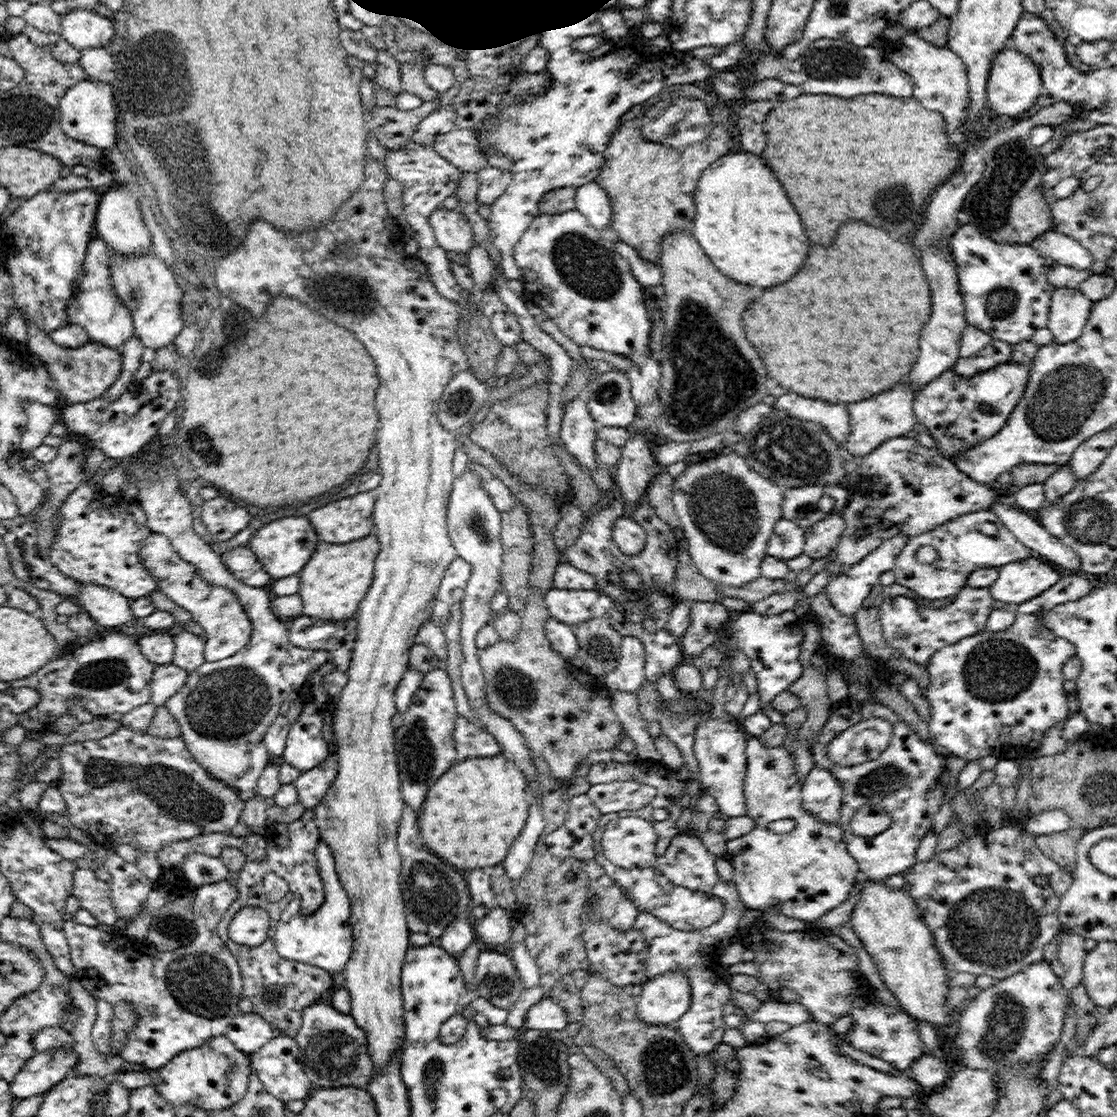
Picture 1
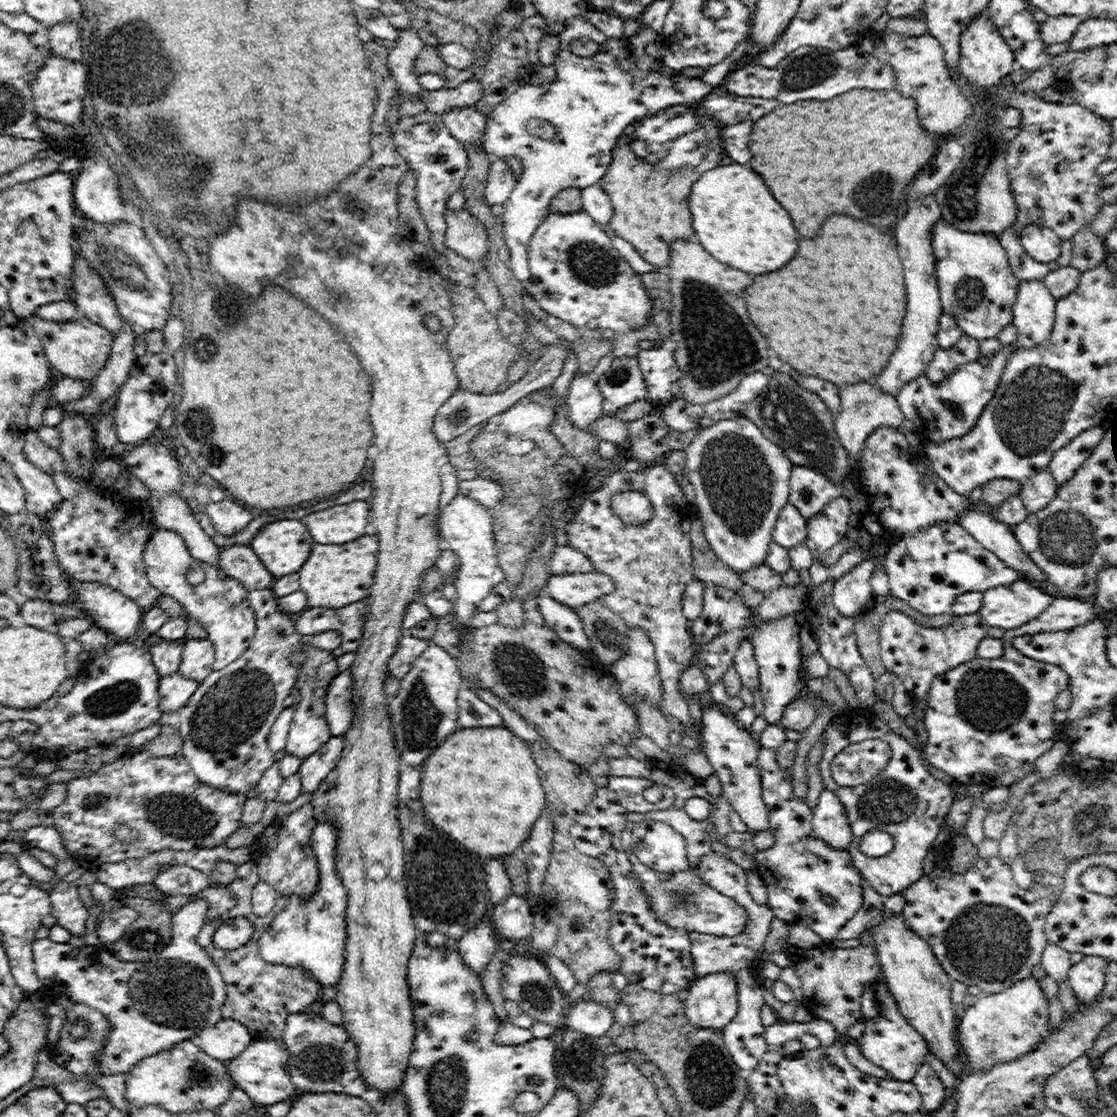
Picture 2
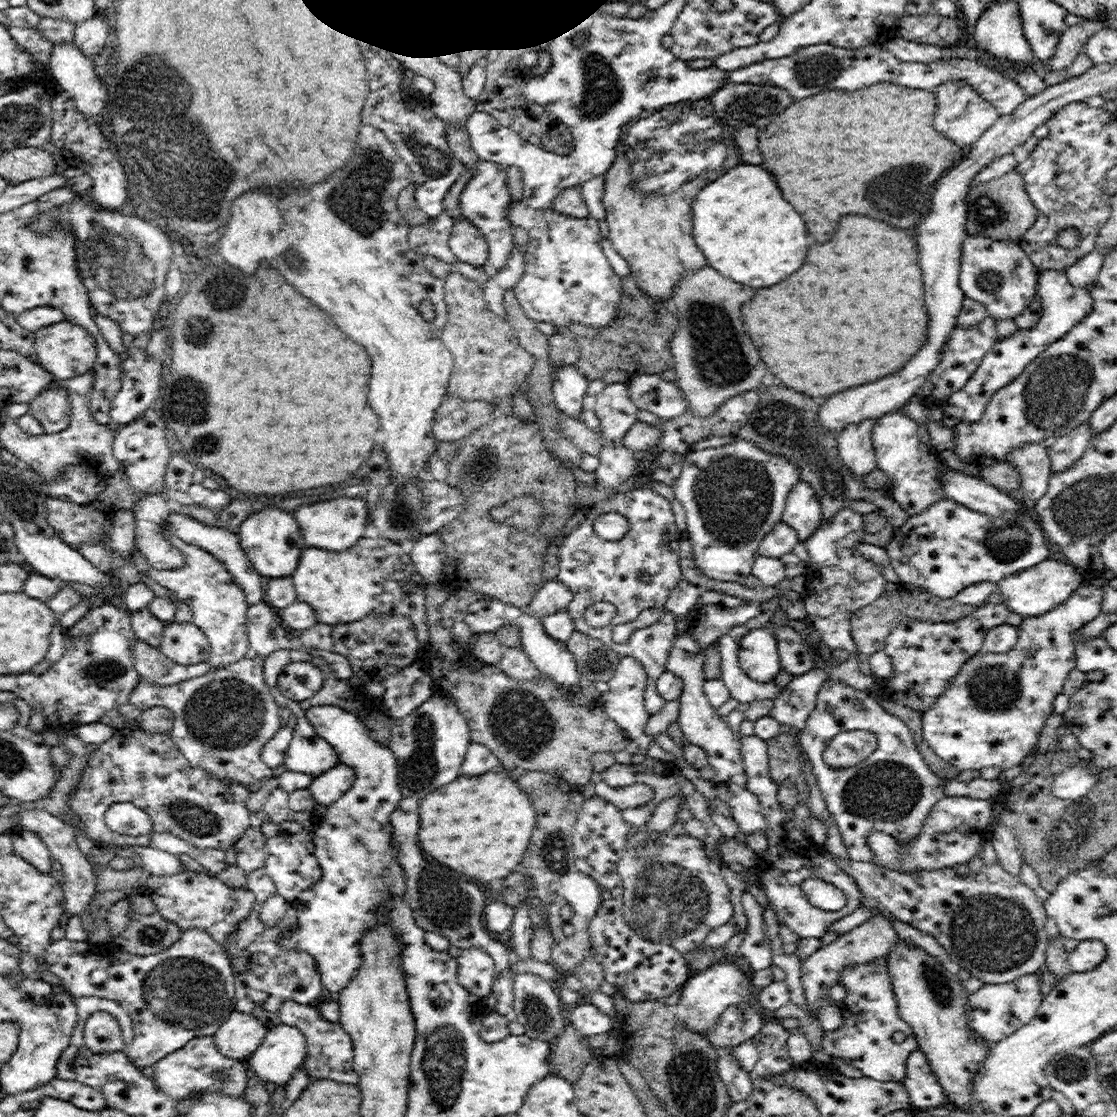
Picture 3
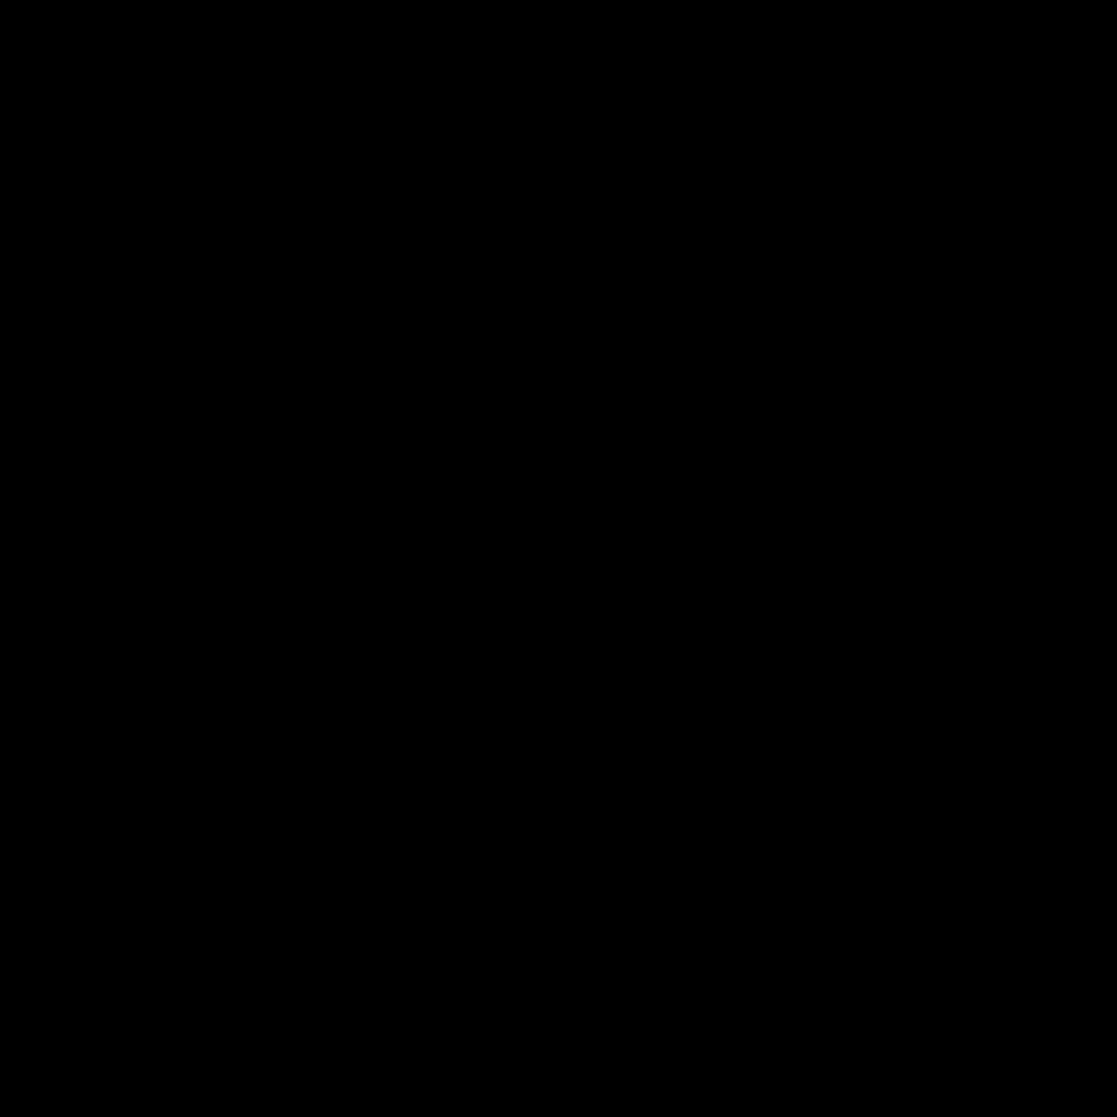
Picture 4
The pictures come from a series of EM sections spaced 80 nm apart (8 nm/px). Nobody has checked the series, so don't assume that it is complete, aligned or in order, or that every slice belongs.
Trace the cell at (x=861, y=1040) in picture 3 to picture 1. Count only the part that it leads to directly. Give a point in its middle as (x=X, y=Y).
(x=885, y=1032)

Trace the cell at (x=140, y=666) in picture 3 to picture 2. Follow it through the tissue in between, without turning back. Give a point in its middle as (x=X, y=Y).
(x=175, y=694)

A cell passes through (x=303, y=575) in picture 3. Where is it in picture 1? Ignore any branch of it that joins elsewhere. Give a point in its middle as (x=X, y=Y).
(x=335, y=580)

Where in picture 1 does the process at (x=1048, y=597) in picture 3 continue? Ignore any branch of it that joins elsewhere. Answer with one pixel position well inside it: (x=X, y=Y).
(x=1020, y=581)

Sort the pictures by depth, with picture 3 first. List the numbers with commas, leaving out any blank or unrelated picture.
3, 2, 1

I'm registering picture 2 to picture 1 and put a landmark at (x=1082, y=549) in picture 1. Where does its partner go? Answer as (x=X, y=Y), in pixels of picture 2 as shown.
(x=1063, y=574)

